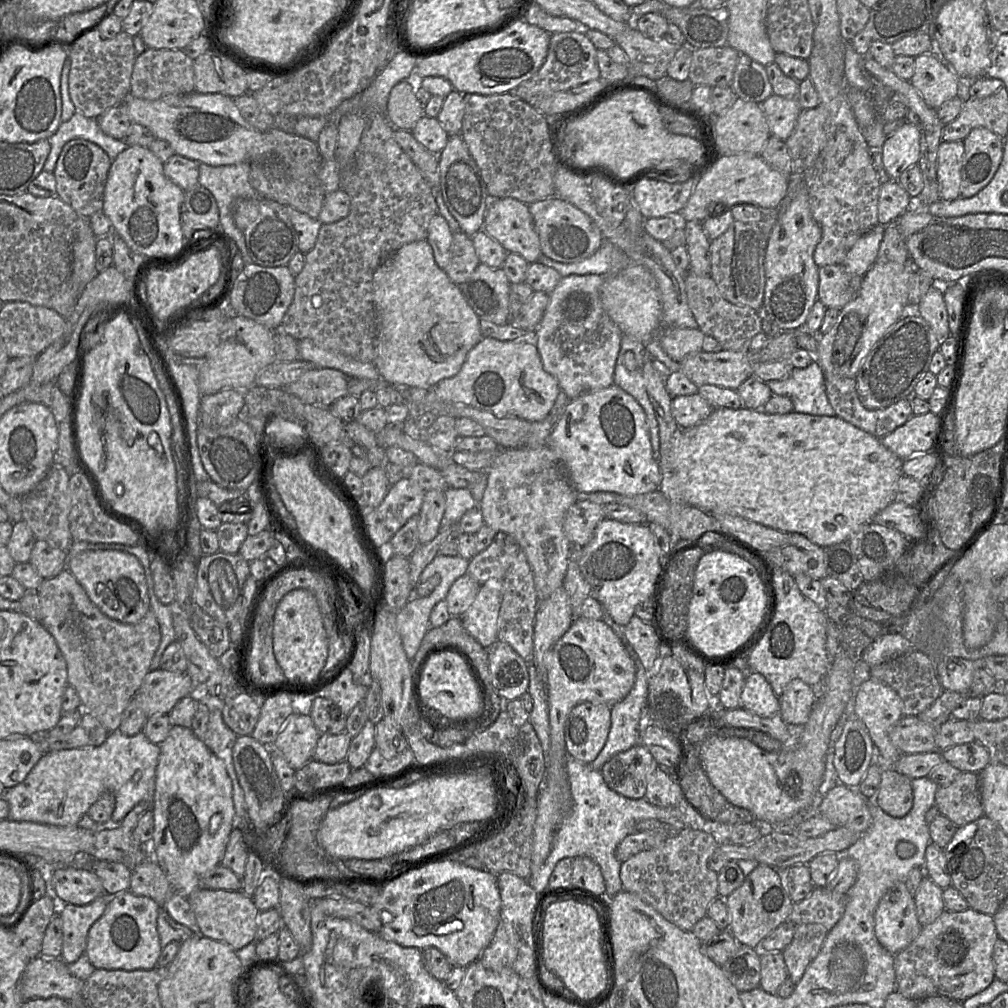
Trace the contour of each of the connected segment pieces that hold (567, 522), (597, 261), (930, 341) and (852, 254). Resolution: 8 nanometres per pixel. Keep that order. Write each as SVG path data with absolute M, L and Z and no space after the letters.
M577 500L565 515L563 527L567 539L575 547L584 547L592 539L603 518L603 505L589 500Z
M603 238L603 242L599 249L590 257L575 263L561 263L553 259L540 255L537 262L554 268L562 277L571 274L585 275L610 275L610 264L612 263L611 253L614 249L614 244Z
M905 306L905 315L891 326L876 342L863 361L855 379L862 405L871 410L886 408L901 399L914 396L918 381L929 371L931 359L940 343L929 325L919 314L918 306Z
M877 225L860 237L848 251L841 264L848 273L856 276L864 276L876 262L884 235L884 227Z

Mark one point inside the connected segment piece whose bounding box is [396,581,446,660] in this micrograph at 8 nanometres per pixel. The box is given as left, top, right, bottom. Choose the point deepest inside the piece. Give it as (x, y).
(412, 622)

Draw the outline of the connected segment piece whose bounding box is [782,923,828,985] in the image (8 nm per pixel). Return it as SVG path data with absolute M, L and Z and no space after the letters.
M799 924L795 926L791 943L782 951L788 969L788 977L796 985L809 964L819 954L828 931L821 924Z

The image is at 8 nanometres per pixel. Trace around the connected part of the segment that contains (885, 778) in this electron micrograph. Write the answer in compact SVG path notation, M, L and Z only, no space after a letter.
M884 767L879 790L874 799L884 813L894 818L902 818L913 806L911 779L898 773L892 767Z

